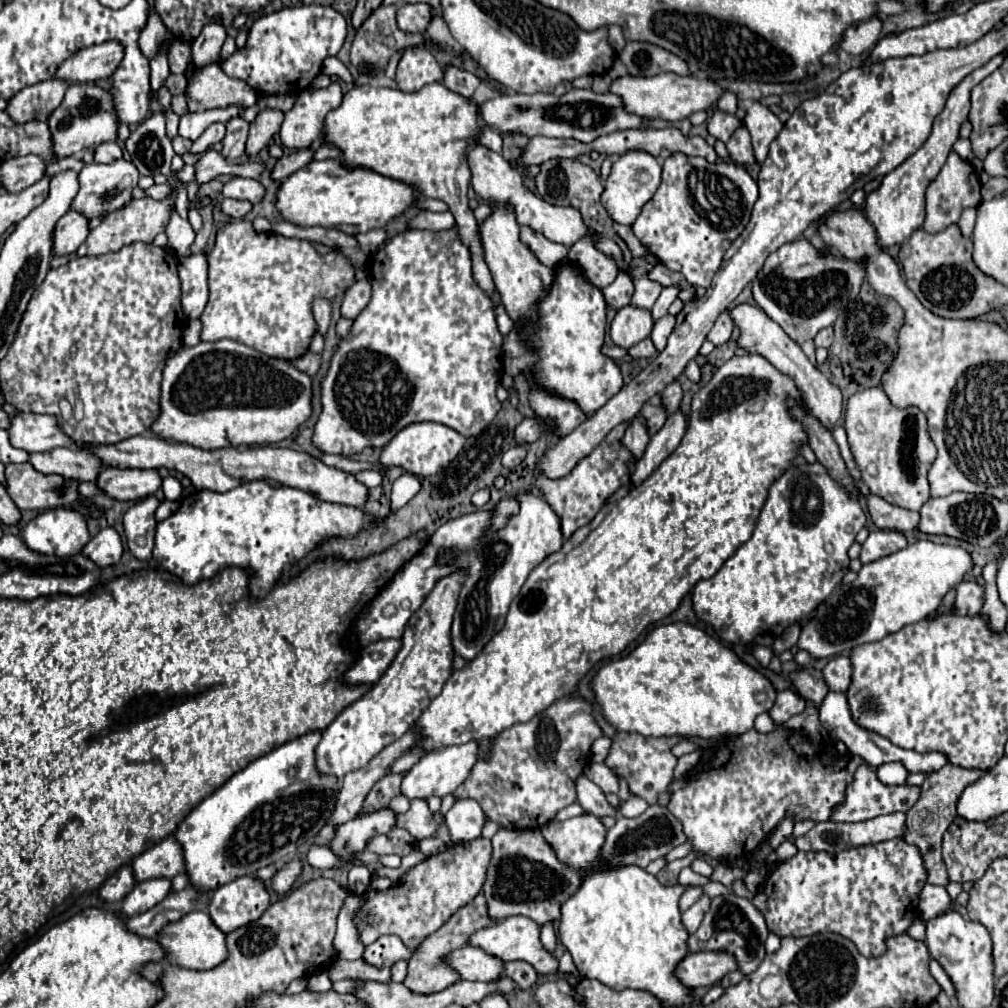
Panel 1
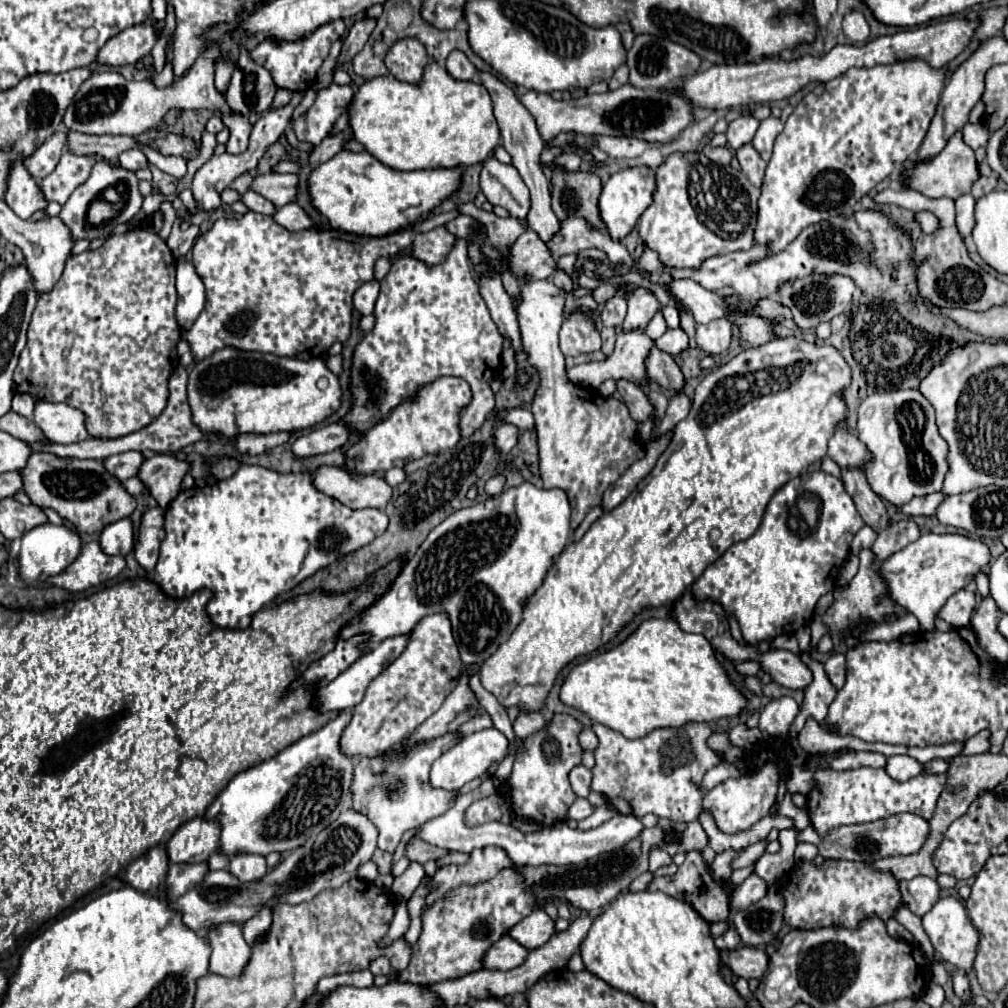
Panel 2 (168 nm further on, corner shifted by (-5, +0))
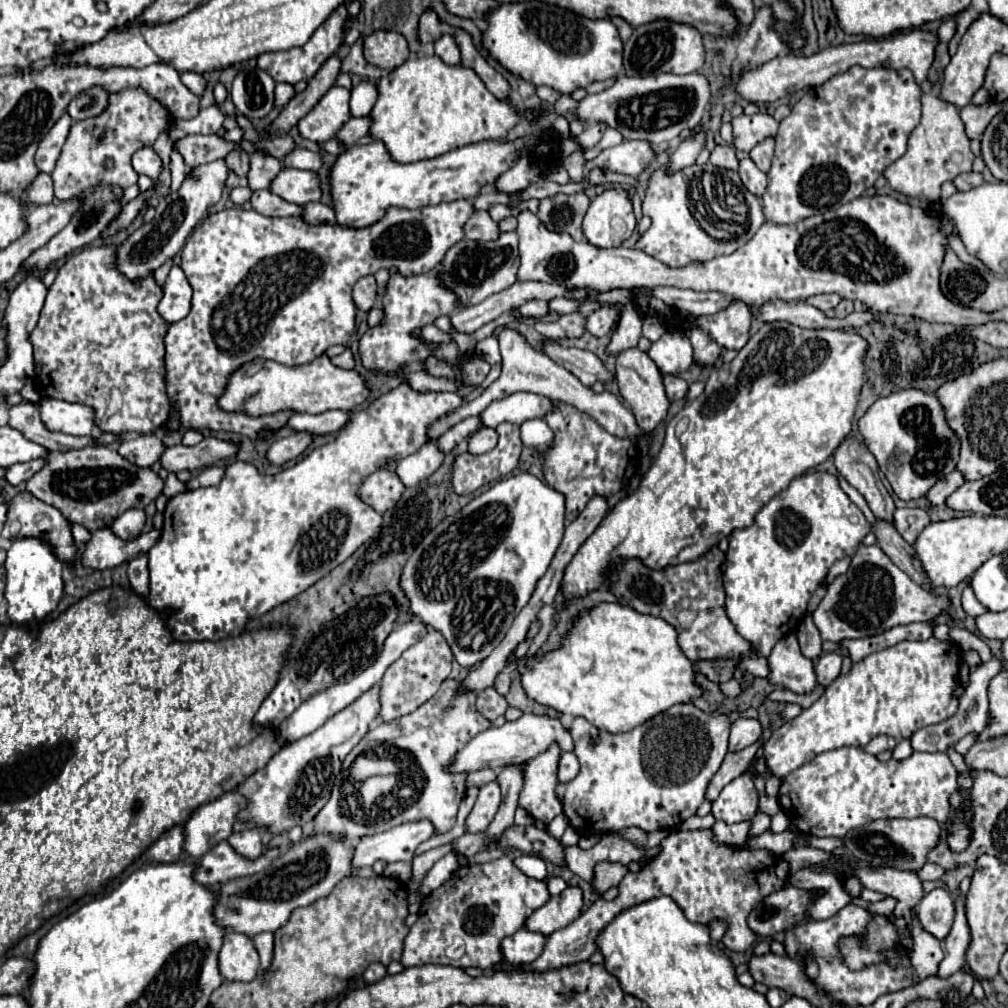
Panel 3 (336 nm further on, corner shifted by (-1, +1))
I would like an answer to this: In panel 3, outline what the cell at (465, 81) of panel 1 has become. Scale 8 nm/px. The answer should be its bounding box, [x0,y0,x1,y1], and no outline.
[435,34,461,66]

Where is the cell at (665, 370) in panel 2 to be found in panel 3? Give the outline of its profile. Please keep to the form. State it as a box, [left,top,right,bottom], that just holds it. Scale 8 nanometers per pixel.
[663,374,687,400]

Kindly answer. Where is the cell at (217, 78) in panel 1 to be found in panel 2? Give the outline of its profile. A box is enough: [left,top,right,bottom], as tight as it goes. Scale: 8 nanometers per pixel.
[221,115,251,153]

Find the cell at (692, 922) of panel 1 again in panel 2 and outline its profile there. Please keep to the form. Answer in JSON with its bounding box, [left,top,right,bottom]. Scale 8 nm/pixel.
[711,849,741,881]

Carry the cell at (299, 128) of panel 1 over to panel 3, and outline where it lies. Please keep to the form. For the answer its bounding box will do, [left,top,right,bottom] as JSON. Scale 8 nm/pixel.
[297,86,351,142]

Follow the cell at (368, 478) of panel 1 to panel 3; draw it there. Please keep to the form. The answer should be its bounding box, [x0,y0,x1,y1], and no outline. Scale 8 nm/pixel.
[395,442,443,486]

